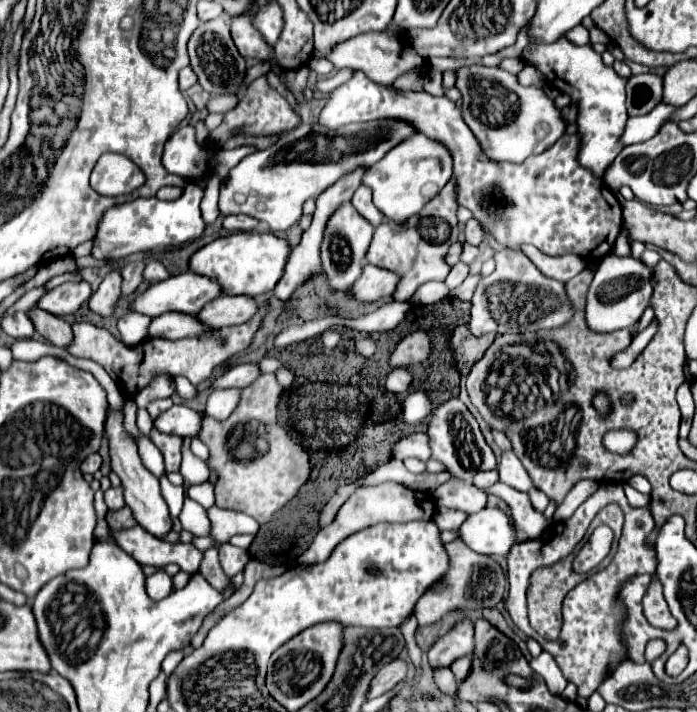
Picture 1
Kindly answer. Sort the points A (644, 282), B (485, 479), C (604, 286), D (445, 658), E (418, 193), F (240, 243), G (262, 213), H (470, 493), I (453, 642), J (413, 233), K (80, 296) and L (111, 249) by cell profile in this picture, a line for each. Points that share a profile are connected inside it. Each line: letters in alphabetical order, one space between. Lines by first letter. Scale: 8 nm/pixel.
A C
B
D I
E
F
G
H
J
K
L

